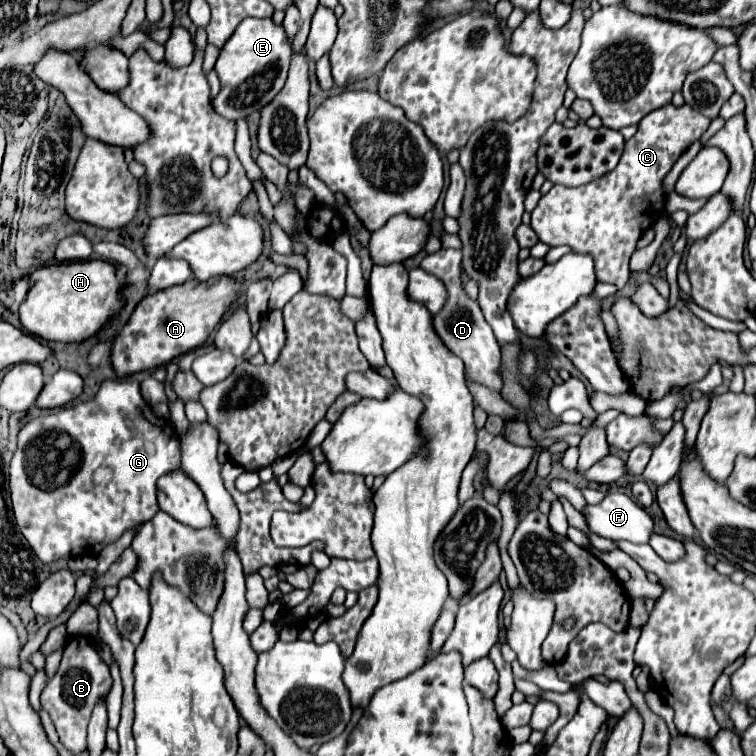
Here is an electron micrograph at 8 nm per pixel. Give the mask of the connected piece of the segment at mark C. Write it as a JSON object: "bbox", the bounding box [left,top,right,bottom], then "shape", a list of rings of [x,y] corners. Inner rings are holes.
{"bbox":[531,104,711,289],"shape":[[[665,104],[649,112],[639,122],[637,134],[625,142],[617,168],[583,186],[567,188],[555,184],[531,212],[531,228],[547,246],[565,244],[573,252],[593,254],[599,282],[609,282],[622,289],[630,278],[629,261],[637,241],[665,212],[663,178],[681,154],[701,138],[709,124],[711,118],[689,104],[679,108]],[[587,234],[591,234],[591,244],[585,246]]]}

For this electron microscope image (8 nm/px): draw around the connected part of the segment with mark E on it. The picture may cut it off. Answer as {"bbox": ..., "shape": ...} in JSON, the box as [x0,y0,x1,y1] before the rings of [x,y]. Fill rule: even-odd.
{"bbox":[213,18,291,122],"shape":[[[245,18],[237,26],[233,36],[227,40],[227,44],[221,48],[221,54],[219,54],[217,64],[215,64],[215,70],[217,70],[219,80],[221,80],[221,90],[213,98],[215,112],[219,116],[235,122],[235,120],[245,120],[253,112],[265,108],[277,96],[277,92],[281,92],[281,88],[285,86],[287,70],[289,70],[289,58],[291,58],[291,42],[289,42],[283,26],[273,24],[271,18]]]}

